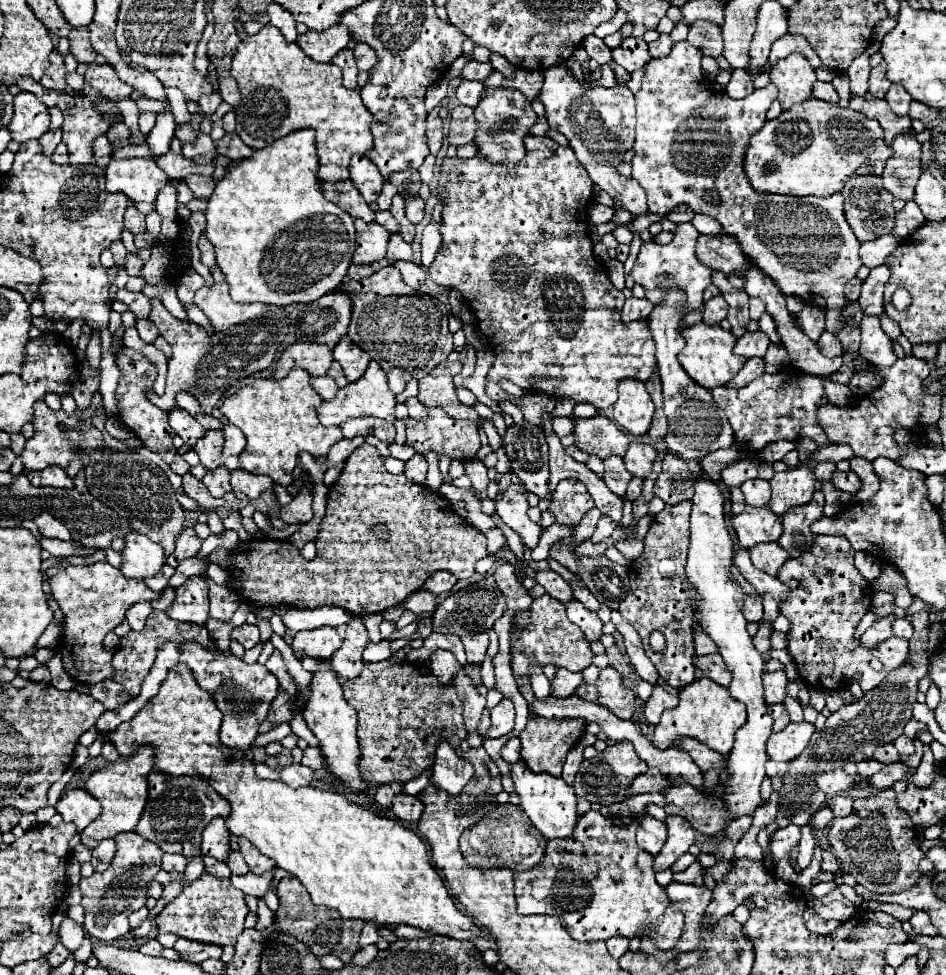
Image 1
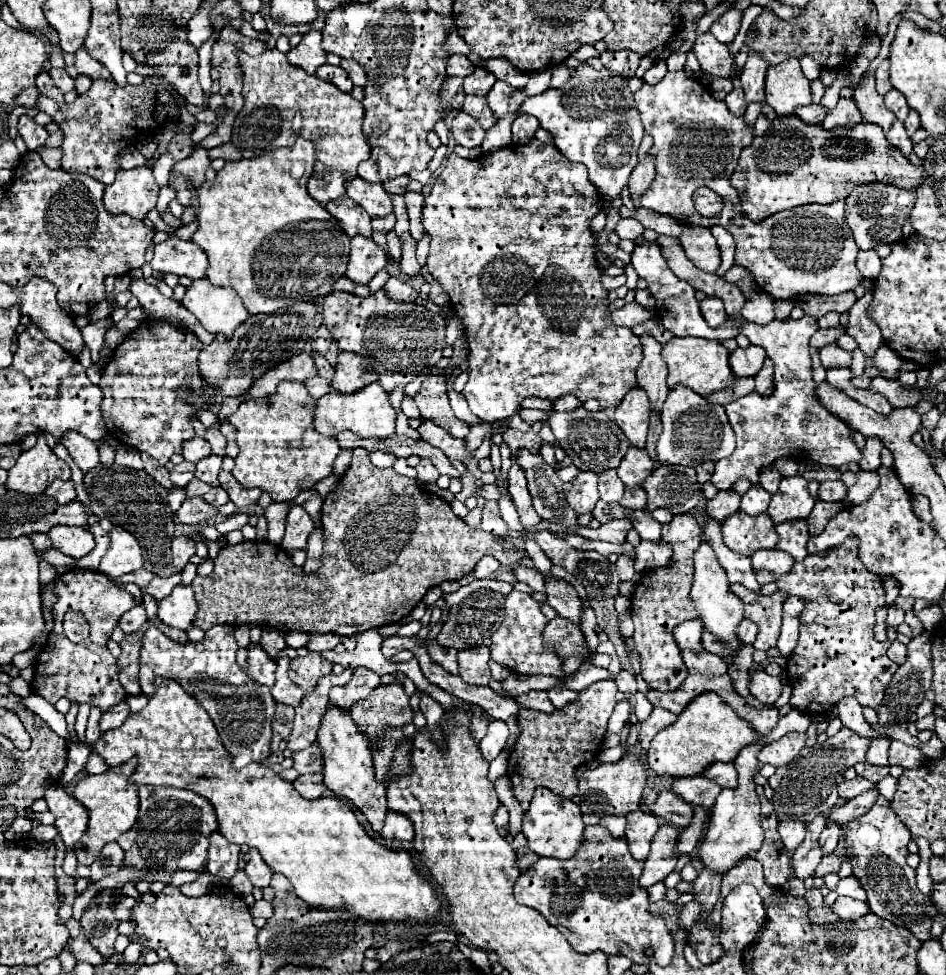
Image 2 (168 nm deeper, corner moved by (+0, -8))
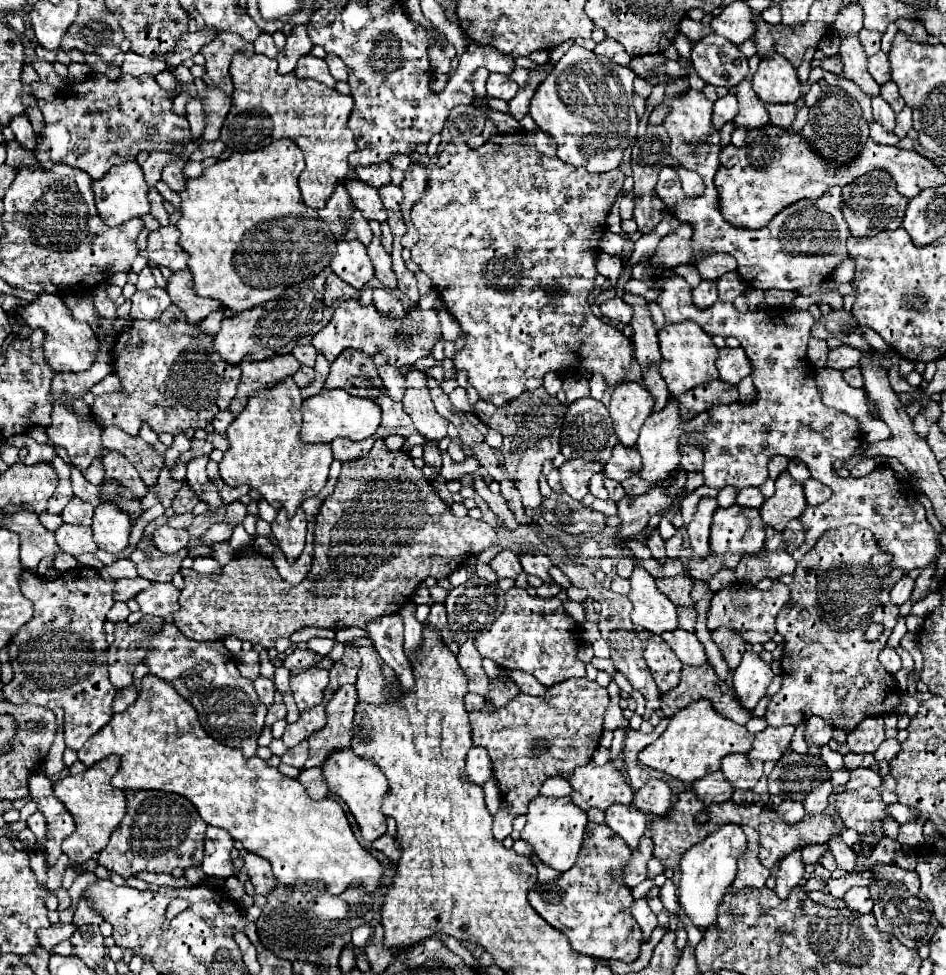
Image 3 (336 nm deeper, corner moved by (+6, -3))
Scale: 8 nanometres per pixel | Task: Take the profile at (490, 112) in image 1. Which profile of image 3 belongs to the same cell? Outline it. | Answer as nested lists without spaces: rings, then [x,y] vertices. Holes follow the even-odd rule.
[[[489,74],[487,78],[487,96],[491,98],[501,98],[501,100],[511,100],[515,98],[519,86],[509,78],[509,76],[503,76],[503,74]]]

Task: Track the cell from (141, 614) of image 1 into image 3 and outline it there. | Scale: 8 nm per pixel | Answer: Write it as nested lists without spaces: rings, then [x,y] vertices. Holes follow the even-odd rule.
[[[115,602],[113,608],[111,608],[109,614],[107,614],[107,620],[111,620],[111,622],[125,622],[129,614],[131,614],[131,612],[129,612],[129,608],[127,608],[125,602]]]

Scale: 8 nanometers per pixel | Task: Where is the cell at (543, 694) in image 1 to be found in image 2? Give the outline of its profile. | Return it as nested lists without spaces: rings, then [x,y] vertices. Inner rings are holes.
[[[511,591],[505,597],[505,619],[491,635],[491,659],[517,674],[567,678],[563,673],[563,659],[543,643],[543,629],[547,623],[549,619],[541,613],[537,601],[533,601],[531,595]]]

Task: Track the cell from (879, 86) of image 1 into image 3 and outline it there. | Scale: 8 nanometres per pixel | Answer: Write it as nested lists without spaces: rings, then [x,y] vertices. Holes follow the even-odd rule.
[[[877,52],[875,56],[869,58],[869,74],[875,78],[877,84],[885,84],[887,80],[891,80],[889,62],[887,62],[887,54],[885,52]]]

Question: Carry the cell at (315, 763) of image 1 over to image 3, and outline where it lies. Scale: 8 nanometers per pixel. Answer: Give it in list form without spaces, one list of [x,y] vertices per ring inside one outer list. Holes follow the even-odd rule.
[[[303,740],[301,744],[297,744],[297,746],[289,748],[289,750],[287,750],[287,754],[281,758],[281,762],[285,762],[285,764],[295,766],[295,768],[299,768],[299,770],[301,770],[301,768],[305,766],[307,752],[309,752],[309,744],[307,744],[307,740]]]

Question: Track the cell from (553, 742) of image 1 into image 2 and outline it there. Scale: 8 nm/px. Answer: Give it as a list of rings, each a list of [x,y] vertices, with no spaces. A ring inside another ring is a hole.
[[[603,679],[581,689],[573,703],[555,709],[553,713],[519,711],[517,721],[521,733],[507,761],[507,777],[513,785],[517,801],[523,807],[523,813],[527,813],[533,791],[537,787],[547,787],[563,799],[573,799],[575,795],[579,795],[575,771],[577,767],[587,765],[599,755],[607,731],[607,721],[617,705],[615,695],[617,695],[615,681]]]

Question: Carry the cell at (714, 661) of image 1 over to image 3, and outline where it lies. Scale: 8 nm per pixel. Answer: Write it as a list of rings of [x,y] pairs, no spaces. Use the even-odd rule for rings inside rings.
[[[677,628],[677,630],[665,632],[661,636],[685,666],[705,666],[709,662],[703,644],[697,640],[697,636],[693,632]]]

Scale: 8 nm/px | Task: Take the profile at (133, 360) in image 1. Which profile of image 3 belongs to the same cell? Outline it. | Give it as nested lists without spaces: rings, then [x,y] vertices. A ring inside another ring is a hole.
[[[169,306],[155,320],[133,320],[131,326],[121,332],[113,344],[113,368],[121,380],[121,390],[113,394],[99,394],[93,402],[93,420],[105,426],[119,426],[123,432],[131,436],[139,436],[141,424],[149,424],[155,434],[185,434],[193,438],[197,428],[205,428],[217,412],[225,410],[233,396],[237,394],[237,382],[241,376],[239,366],[231,366],[223,362],[217,354],[213,354],[213,336],[197,330],[185,318],[185,314],[177,306]]]

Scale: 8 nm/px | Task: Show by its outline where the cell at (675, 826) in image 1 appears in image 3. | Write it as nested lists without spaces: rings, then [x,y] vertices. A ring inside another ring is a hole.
[[[643,836],[639,850],[633,852],[631,862],[625,866],[625,880],[623,880],[625,886],[633,888],[639,882],[647,880],[647,862],[651,856],[653,856],[653,840],[649,836]]]

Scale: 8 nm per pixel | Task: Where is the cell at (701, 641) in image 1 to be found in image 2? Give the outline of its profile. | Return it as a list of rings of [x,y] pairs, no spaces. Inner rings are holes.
[[[687,621],[673,629],[673,637],[677,639],[679,649],[691,649],[701,651],[701,623],[699,621]]]

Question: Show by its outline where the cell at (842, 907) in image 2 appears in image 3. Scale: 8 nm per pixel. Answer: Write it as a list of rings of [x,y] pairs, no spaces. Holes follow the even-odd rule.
[[[851,888],[845,896],[845,906],[851,910],[851,912],[859,912],[859,914],[869,914],[871,908],[873,908],[873,900],[869,896],[869,890],[867,888]]]

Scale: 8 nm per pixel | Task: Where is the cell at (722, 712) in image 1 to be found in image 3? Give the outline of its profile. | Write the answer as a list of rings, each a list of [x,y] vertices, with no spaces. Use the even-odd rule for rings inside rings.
[[[701,700],[685,706],[675,716],[671,716],[667,730],[651,746],[641,750],[639,762],[653,770],[661,770],[685,784],[691,784],[693,780],[719,770],[723,756],[733,752],[747,754],[751,750],[753,738],[755,736],[745,726],[735,724],[733,720],[719,714],[709,700]]]

